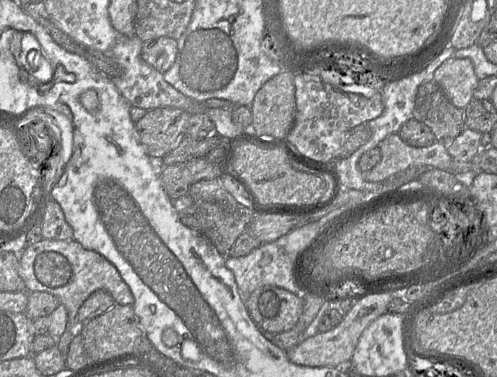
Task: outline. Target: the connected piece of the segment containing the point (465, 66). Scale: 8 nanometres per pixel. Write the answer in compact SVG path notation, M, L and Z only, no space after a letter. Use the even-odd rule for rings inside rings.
M451 57L436 69L434 81L455 107L464 109L473 99L479 78L471 59Z

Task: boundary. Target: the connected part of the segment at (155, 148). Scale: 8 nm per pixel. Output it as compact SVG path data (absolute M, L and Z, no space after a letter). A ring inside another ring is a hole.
M162 107L147 111L135 123L138 138L150 158L162 158L177 145L190 117L183 109Z

